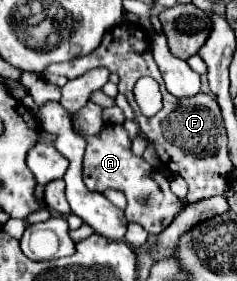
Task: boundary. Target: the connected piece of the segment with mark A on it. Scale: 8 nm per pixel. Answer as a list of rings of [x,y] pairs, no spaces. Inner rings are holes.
[[[105,125],[101,135],[97,137],[85,137],[87,149],[83,159],[83,179],[89,189],[119,189],[127,197],[127,209],[125,217],[131,223],[143,225],[143,229],[151,235],[161,233],[171,221],[179,215],[183,209],[183,203],[171,193],[169,181],[149,163],[143,161],[143,157],[137,157],[131,153],[131,141],[127,137],[127,131],[123,125]],[[141,197],[149,197],[149,209],[141,205]]]

